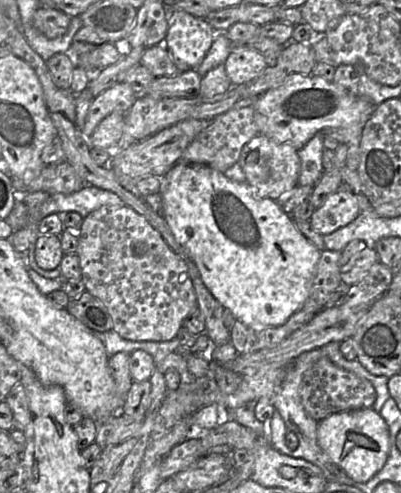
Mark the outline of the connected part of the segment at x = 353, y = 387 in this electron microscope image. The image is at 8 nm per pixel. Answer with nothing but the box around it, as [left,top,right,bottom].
[300,357,376,421]

